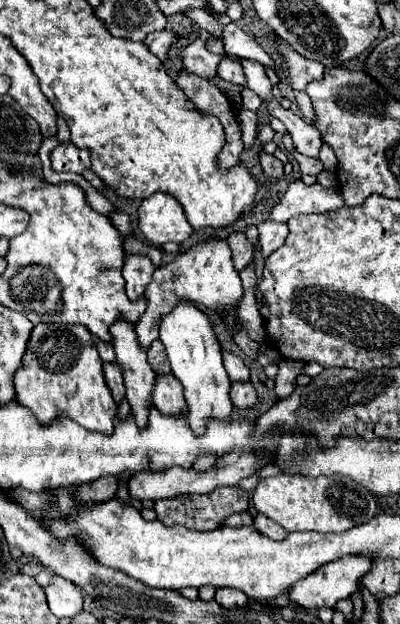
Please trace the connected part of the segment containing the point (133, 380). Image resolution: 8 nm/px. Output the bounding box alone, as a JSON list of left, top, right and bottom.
[110,321,156,429]

